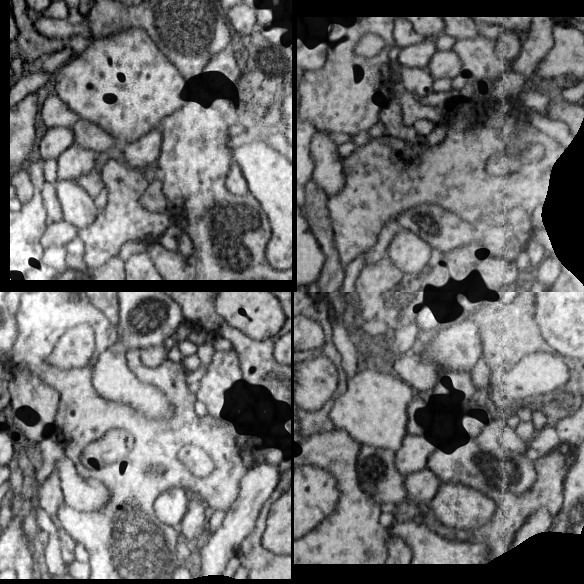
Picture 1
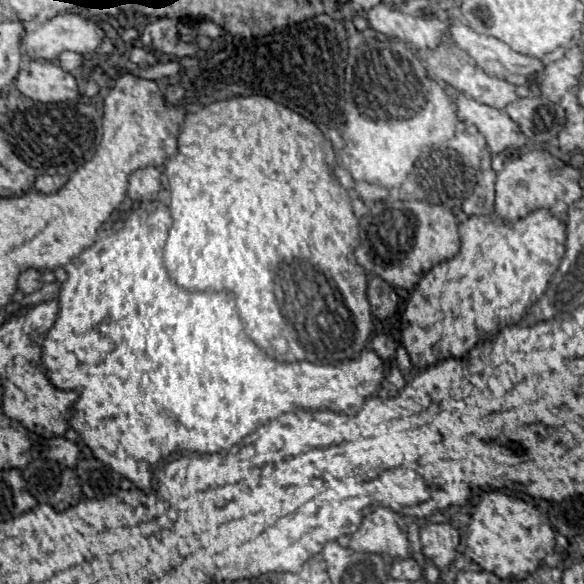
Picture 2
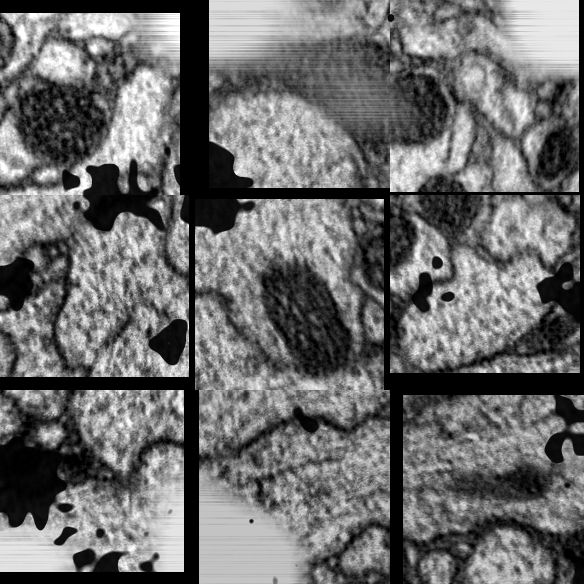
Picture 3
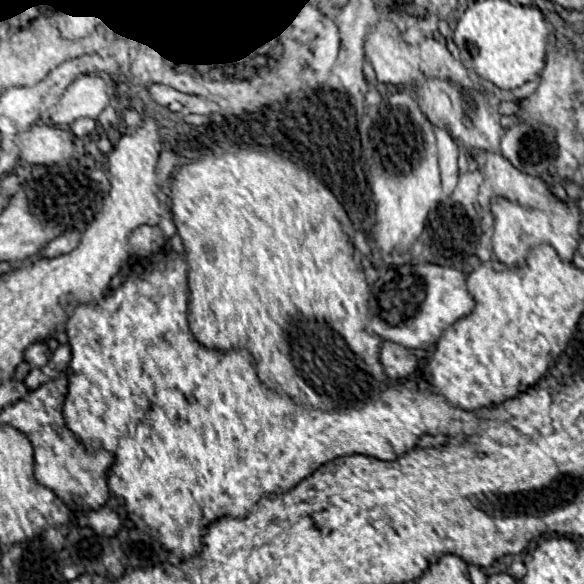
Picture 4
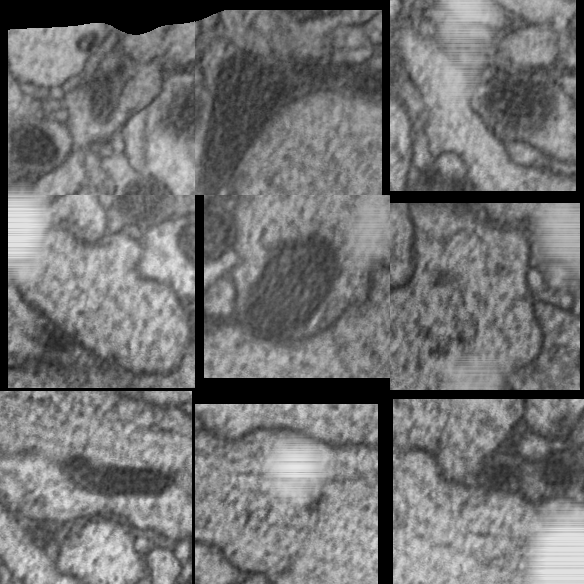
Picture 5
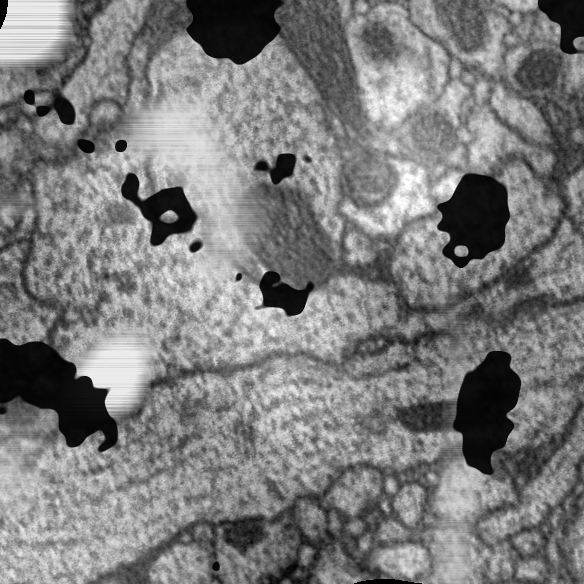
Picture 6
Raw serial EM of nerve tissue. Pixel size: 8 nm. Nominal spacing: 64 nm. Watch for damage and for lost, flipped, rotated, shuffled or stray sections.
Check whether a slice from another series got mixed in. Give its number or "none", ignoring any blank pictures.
1

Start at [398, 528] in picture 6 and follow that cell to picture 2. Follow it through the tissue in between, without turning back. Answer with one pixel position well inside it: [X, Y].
[406, 569]

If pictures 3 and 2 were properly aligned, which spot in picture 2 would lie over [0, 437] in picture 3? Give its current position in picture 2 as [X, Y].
[17, 456]

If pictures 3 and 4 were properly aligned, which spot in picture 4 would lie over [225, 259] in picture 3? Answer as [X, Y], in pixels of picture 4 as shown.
[250, 314]

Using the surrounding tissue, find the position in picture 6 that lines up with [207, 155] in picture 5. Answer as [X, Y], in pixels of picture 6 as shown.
[350, 83]

